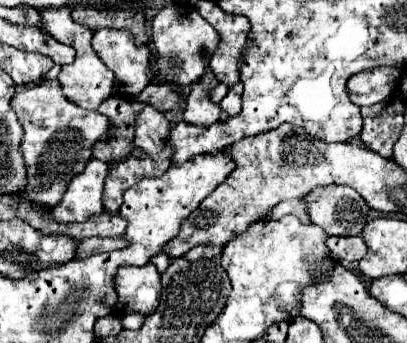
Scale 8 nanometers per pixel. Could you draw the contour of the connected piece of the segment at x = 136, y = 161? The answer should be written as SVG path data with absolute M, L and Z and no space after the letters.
M145 106L137 116L135 116L135 136L133 136L133 148L141 150L141 156L133 156L129 154L125 160L113 162L109 166L109 174L105 180L105 190L103 190L103 206L109 212L119 212L121 204L123 204L123 194L125 190L129 190L133 184L137 184L143 178L155 178L167 172L167 168L171 166L169 160L173 156L173 150L167 150L165 138L169 138L171 126L165 118L165 114L157 112L153 106Z

